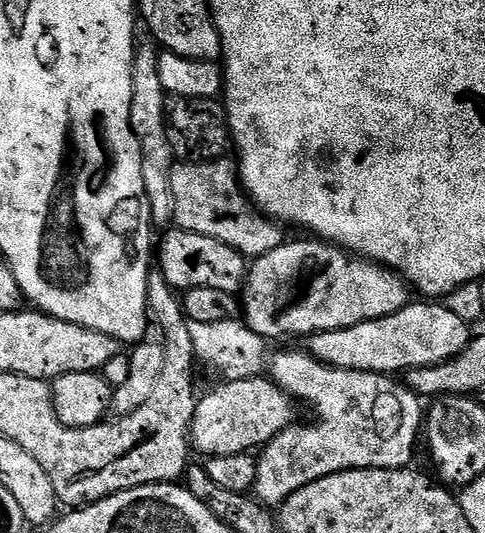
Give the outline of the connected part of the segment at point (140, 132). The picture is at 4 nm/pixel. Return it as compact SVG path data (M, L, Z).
M139 39L134 49L132 62L132 110L130 125L140 142L140 158L144 174L144 190L150 203L150 219L155 229L166 230L171 227L174 218L174 203L172 202L172 170L176 163L174 151L168 142L166 129L166 101L168 93L160 86L160 70L158 58L160 48L153 39Z

